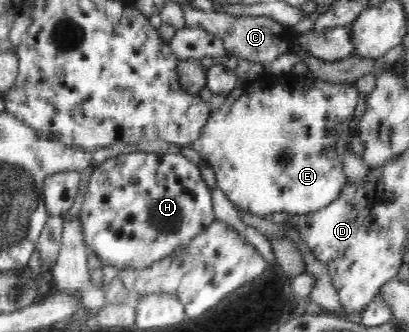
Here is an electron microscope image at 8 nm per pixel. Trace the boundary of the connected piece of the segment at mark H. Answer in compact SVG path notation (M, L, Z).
M128 152L94 165L81 204L79 221L90 253L104 264L121 270L147 269L180 250L216 219L210 188L203 180L196 159L181 153Z

